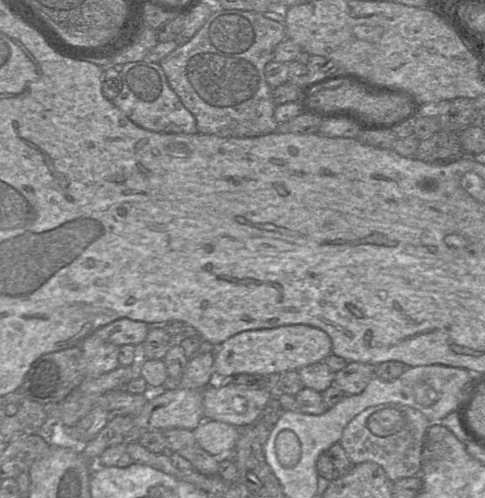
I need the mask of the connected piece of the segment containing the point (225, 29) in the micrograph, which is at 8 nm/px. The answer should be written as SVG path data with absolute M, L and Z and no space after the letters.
M214 6L202 28L159 64L171 89L194 116L198 133L220 137L256 137L275 132L279 124L274 117L276 105L272 97L273 88L265 78L265 66L272 61L275 47L286 38L285 25L266 18L262 13L217 9Z

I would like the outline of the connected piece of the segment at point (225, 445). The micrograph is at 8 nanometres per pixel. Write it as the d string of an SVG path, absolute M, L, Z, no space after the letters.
M204 420L193 433L201 448L217 458L235 448L240 437L239 428L215 420Z

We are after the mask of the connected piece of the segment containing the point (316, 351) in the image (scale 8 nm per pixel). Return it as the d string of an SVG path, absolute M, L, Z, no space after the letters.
M309 325L248 330L233 335L215 348L214 374L216 381L227 381L238 374L269 375L298 371L304 366L322 362L330 354L332 342L329 335Z

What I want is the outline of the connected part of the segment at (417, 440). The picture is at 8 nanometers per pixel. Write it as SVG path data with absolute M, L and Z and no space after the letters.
M396 403L369 407L356 415L344 428L339 444L354 465L374 462L395 482L420 473L422 451L431 421L419 410Z

